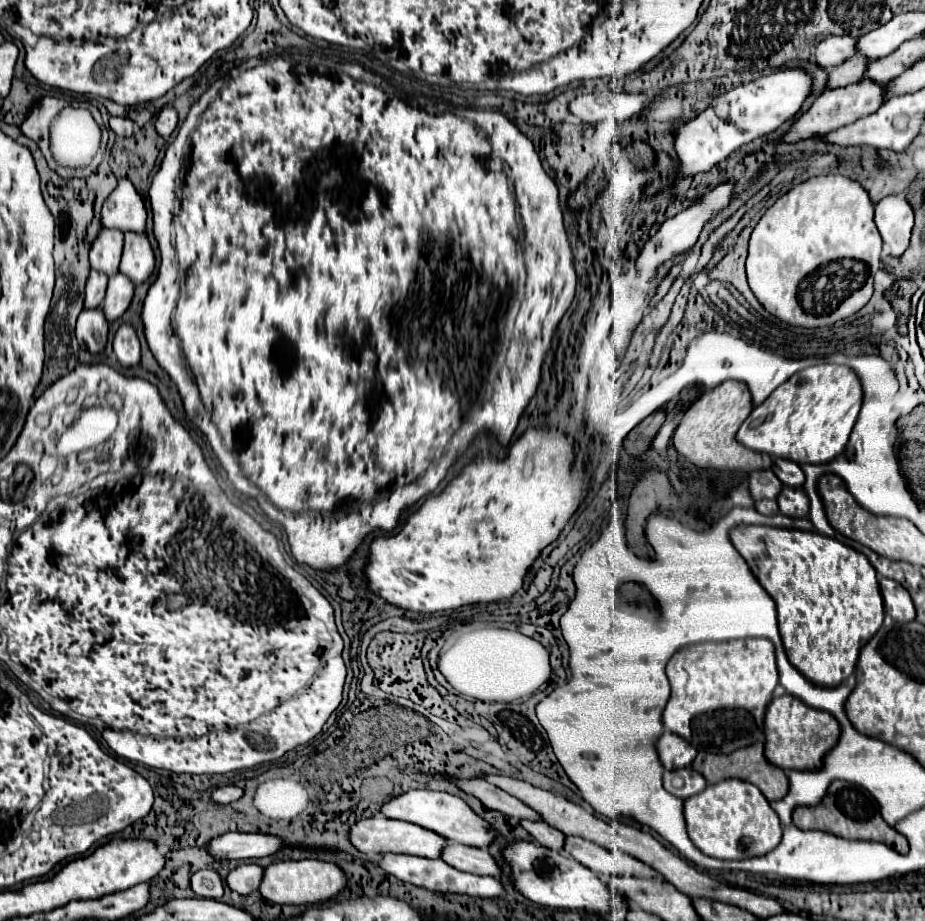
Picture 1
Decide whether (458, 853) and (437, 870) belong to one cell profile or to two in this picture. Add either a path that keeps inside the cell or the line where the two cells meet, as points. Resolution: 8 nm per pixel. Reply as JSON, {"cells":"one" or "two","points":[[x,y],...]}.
{"cells":"two","points":[[440,859],[446,861],[452,868],[457,868],[462,872],[469,872],[478,876],[493,876],[499,879]]}

